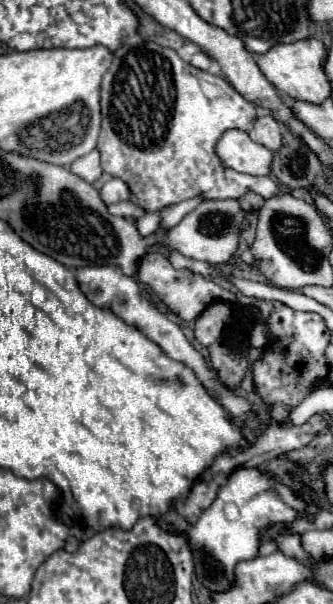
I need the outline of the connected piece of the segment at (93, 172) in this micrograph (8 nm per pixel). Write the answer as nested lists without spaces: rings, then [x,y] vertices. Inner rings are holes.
[[[92,150],[92,152],[80,156],[80,158],[70,166],[70,170],[72,170],[76,176],[80,176],[82,180],[90,182],[90,184],[96,182],[96,180],[102,176],[102,168],[100,168],[100,152]]]

